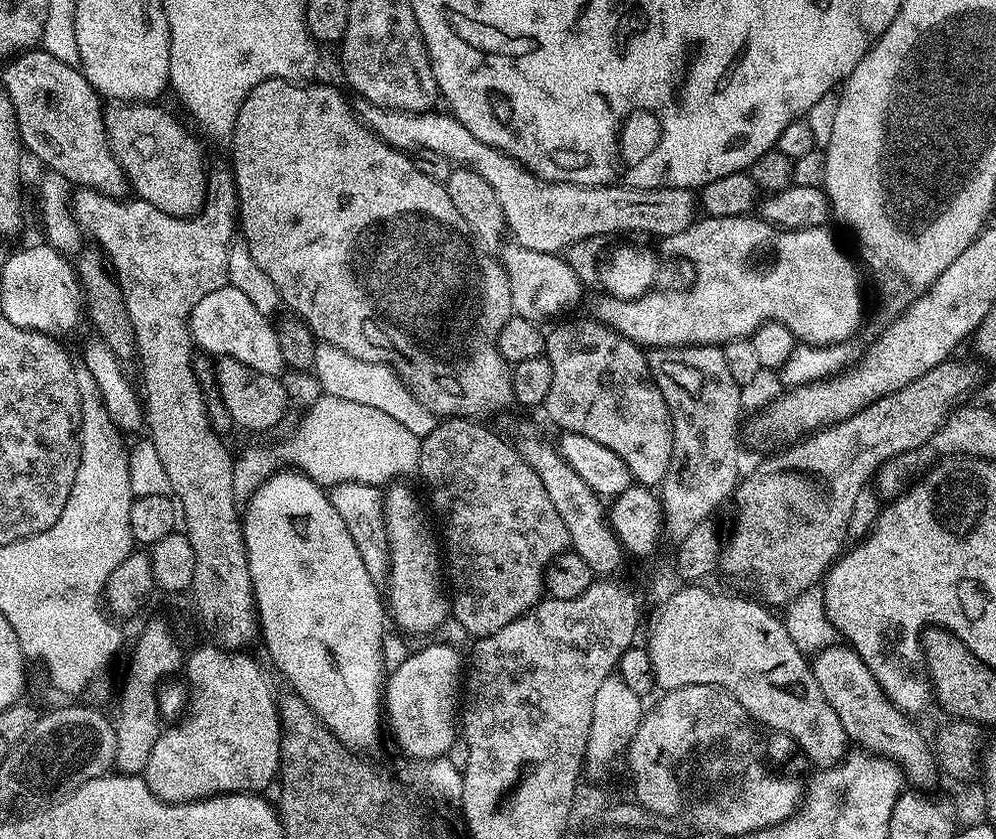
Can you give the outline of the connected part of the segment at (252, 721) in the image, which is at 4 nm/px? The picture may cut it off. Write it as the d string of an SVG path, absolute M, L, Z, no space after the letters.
M212 642L198 649L189 660L187 657L186 672L187 668L190 707L176 724L181 723L177 728L165 727L161 731L158 742L154 742L154 751L150 754L150 762L142 773L142 779L157 798L170 804L207 800L210 796L229 792L263 793L266 785L277 779L280 770L282 733L276 697L267 677L251 655L221 648Z

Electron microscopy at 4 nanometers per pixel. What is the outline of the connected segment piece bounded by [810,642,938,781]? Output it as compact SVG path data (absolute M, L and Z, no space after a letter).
M833 642L828 648L815 653L810 663L822 694L826 694L826 702L834 706L834 714L838 714L838 722L842 722L842 730L846 730L848 739L853 745L860 744L856 746L863 746L867 751L883 756L885 760L894 761L909 781L928 780L932 775L937 775L938 765L929 741L927 744L923 734L908 721L911 719L891 704L885 689L880 687L877 673L870 671L866 662L862 662L860 655L851 646L844 642Z

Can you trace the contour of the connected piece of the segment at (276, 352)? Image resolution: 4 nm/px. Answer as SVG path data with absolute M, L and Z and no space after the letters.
M225 286L206 294L206 298L194 306L188 319L188 328L192 331L193 345L201 353L212 358L229 356L250 366L250 370L258 370L258 374L279 377L286 365L282 358L282 346L278 346L278 328L272 323L269 317L262 315L250 303L250 298L246 298L242 290Z

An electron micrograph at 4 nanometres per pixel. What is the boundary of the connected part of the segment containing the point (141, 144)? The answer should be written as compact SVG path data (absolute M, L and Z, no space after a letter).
M108 102L104 125L108 148L127 176L131 191L171 216L195 216L208 197L208 172L196 140L156 102Z

